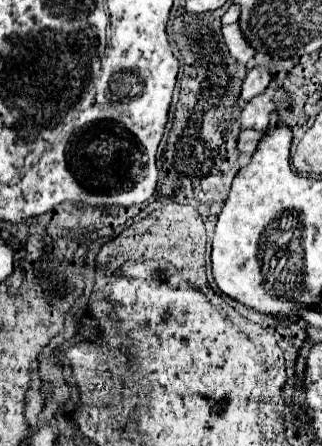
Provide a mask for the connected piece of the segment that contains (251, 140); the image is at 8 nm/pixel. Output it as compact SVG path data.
M242 130L240 132L240 140L238 140L240 154L242 156L252 156L262 136L264 136L264 132L258 132L258 130Z

